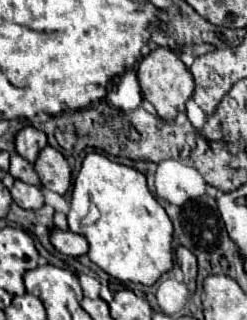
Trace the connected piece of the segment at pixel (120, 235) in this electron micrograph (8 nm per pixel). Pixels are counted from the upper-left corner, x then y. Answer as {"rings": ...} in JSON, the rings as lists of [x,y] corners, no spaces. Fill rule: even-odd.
{"rings":[[[97,152],[87,154],[73,182],[71,212],[67,214],[67,220],[71,232],[83,234],[87,238],[87,256],[91,262],[121,282],[139,282],[151,286],[163,272],[173,268],[173,224],[157,198],[149,192],[145,176],[135,168],[111,162],[107,156]],[[89,200],[99,208],[101,218],[91,226],[81,226],[83,202]]]}

